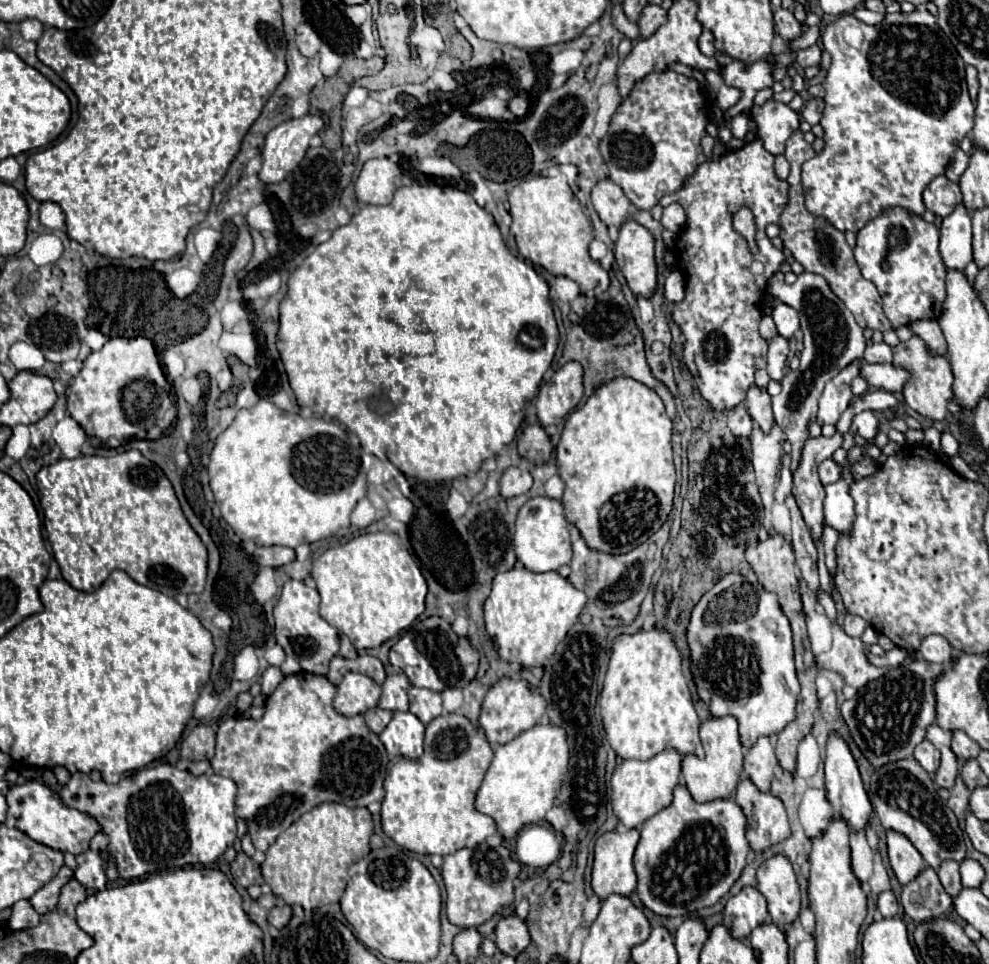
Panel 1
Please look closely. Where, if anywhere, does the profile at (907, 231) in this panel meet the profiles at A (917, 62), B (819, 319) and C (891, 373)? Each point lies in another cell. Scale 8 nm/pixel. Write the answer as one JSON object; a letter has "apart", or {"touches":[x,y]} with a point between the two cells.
{"A":{"touches":[888,209]},"B":"apart","C":"apart"}

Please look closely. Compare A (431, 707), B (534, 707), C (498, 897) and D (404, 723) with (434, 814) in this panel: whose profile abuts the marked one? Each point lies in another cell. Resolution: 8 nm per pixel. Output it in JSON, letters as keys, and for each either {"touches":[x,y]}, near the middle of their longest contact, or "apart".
{"A":{"touches":[434,718]},"B":{"touches":[485,735]},"C":{"touches":[462,848]},"D":{"touches":[410,758]}}

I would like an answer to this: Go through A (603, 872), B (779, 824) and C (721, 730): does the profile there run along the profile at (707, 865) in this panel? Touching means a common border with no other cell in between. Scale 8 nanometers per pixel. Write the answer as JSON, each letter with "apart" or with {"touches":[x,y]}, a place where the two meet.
{"A":{"touches":[632,860]},"B":{"touches":[747,822]},"C":{"touches":[701,801]}}

